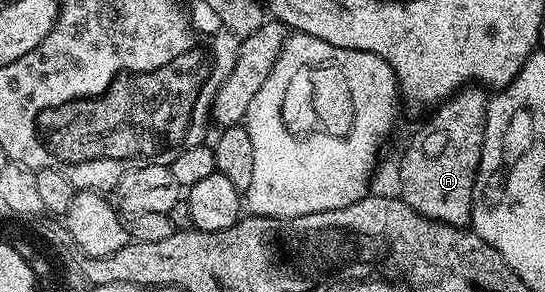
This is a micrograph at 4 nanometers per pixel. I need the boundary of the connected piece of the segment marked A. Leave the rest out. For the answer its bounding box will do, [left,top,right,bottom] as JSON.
[398,87,488,226]

